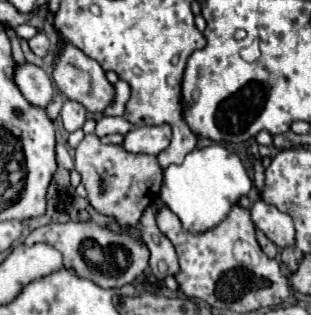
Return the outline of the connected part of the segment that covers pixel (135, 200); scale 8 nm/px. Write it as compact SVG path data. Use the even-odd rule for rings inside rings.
M96 134L84 136L84 140L78 144L74 168L82 178L90 206L104 216L114 218L124 228L136 226L146 206L150 206L160 194L162 168L156 156L132 154L124 150L122 144L102 144Z

